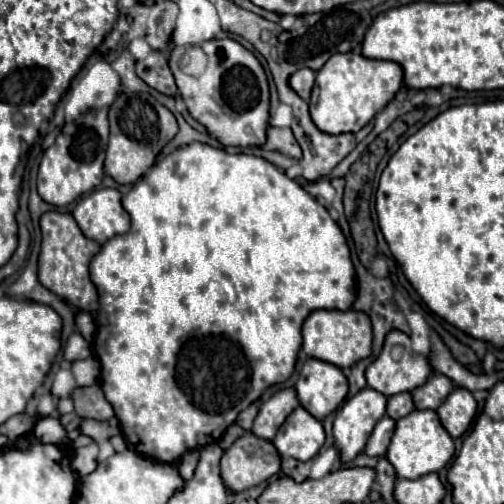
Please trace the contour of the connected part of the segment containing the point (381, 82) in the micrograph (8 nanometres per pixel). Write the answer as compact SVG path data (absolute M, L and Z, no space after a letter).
M335 53L317 71L315 89L309 99L309 113L319 131L329 135L355 133L363 129L399 91L403 69L393 61L367 59L357 53Z

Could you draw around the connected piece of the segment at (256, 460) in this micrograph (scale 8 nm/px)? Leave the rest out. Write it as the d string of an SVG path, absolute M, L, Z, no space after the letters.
M245 433L243 437L239 437L221 457L221 479L225 483L225 487L233 493L251 489L263 481L267 481L269 477L277 475L281 469L281 457L277 453L277 449L273 447L271 441L263 441L251 433Z

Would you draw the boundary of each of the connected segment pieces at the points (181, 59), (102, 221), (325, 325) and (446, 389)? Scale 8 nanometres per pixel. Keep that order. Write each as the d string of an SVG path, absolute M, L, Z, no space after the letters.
M229 37L205 41L201 45L201 49L207 57L207 63L205 63L203 73L197 73L197 75L189 75L185 71L191 61L189 51L185 47L173 47L171 55L169 55L169 67L175 75L179 93L183 97L191 117L197 119L207 129L207 133L225 147L259 147L259 145L263 145L267 141L269 107L271 105L269 105L269 83L267 83L267 75L265 75L261 63L257 61L257 57L249 49L245 49L241 43L237 43Z
M99 189L85 195L77 203L73 217L83 235L99 245L129 229L129 213L121 207L121 193L117 189Z
M313 311L303 323L303 351L339 369L349 369L371 355L371 319L363 311Z
M435 373L433 377L429 377L425 381L425 385L421 385L419 389L413 389L411 391L411 397L413 397L413 403L415 403L415 409L423 411L423 409L437 409L447 393L451 393L455 389L455 385L451 385L451 379Z

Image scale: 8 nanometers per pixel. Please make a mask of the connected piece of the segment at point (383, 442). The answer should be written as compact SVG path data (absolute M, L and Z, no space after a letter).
M383 417L375 425L375 429L373 429L373 433L371 433L371 437L369 437L367 445L365 445L365 455L383 457L385 451L387 451L389 441L391 441L393 429L395 429L395 421L391 421L391 417Z

